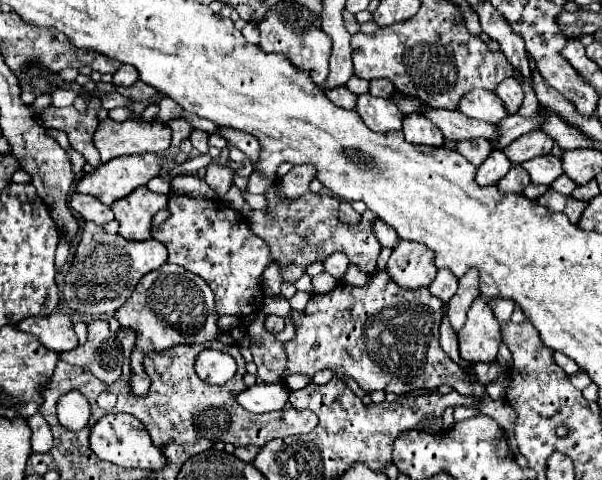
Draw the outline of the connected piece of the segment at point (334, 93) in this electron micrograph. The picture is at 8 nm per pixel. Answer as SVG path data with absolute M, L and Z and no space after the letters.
M337 86L337 88L331 88L331 90L325 90L325 96L333 104L337 104L337 106L341 106L345 110L353 110L355 102L357 102L357 96L353 92L349 92L347 86Z

